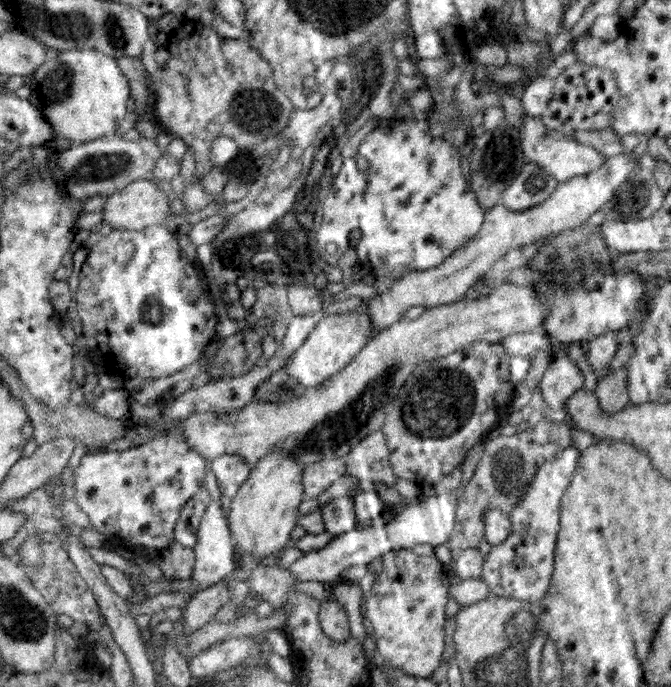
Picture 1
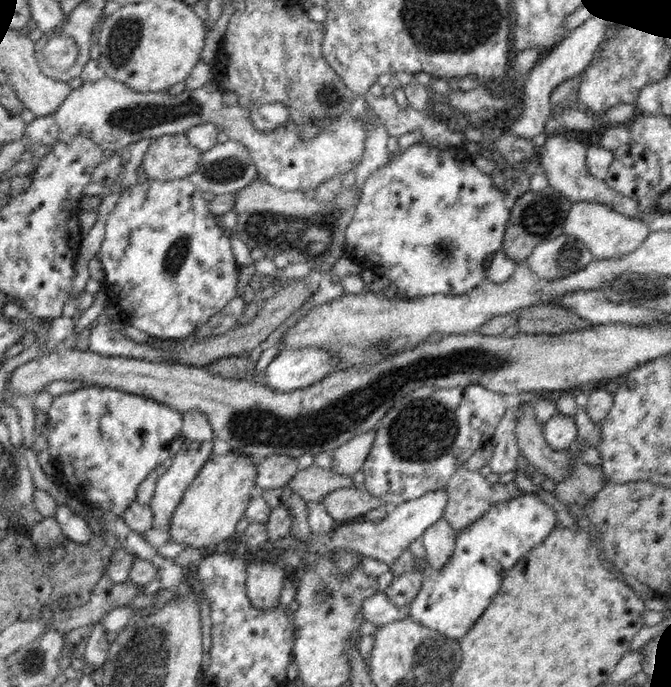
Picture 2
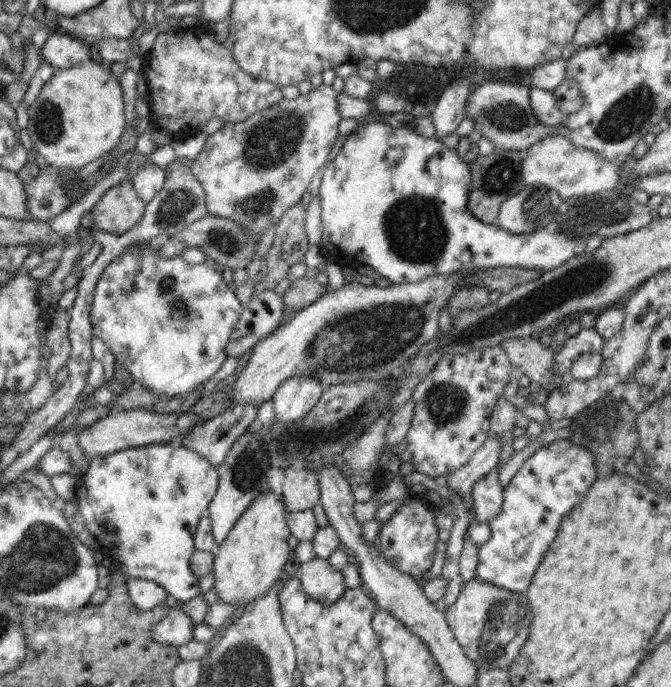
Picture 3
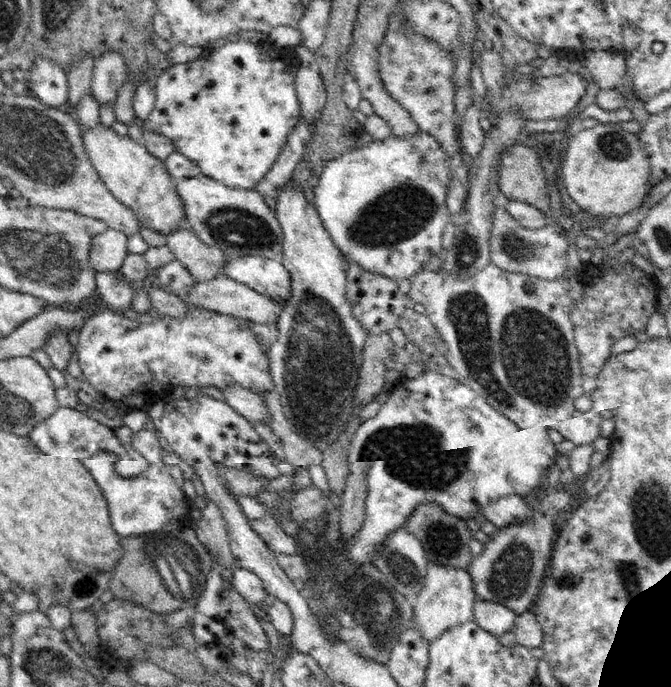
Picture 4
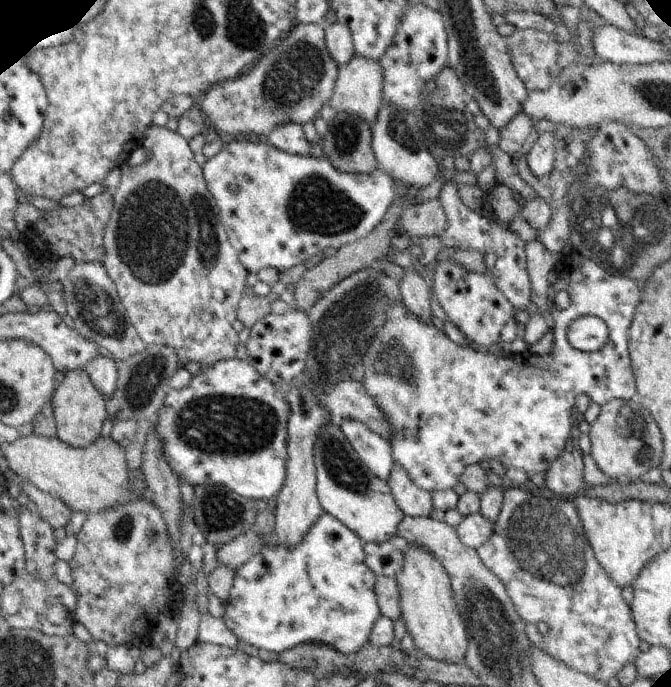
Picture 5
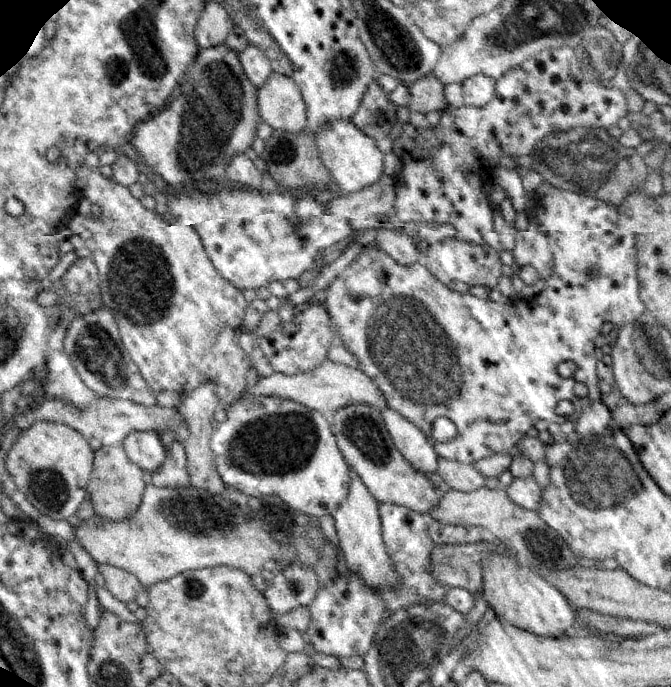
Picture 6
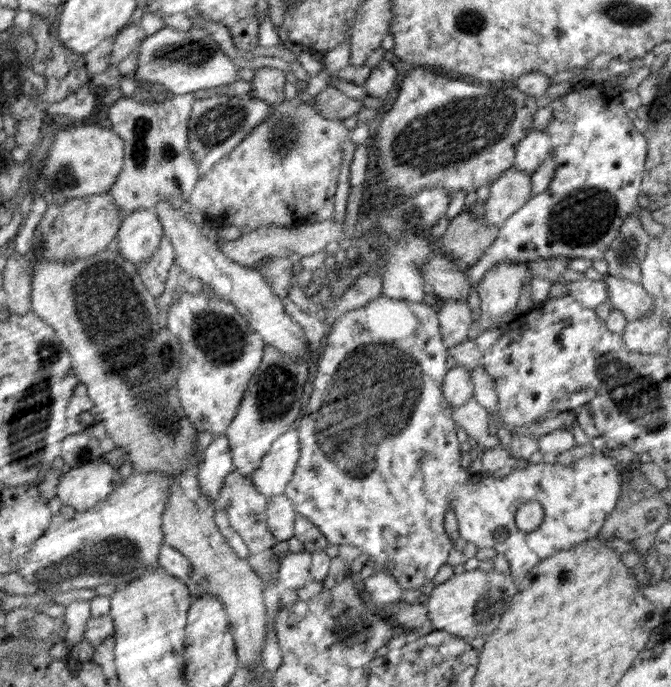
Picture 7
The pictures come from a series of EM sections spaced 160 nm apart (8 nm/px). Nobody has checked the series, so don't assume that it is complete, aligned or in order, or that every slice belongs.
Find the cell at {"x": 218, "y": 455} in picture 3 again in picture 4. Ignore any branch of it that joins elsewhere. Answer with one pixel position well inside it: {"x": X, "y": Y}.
{"x": 281, "y": 173}

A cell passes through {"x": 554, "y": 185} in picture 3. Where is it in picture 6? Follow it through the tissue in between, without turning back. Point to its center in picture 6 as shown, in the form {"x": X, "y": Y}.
{"x": 282, "y": 106}

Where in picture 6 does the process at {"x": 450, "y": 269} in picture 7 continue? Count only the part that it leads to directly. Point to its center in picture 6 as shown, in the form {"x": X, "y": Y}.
{"x": 351, "y": 209}

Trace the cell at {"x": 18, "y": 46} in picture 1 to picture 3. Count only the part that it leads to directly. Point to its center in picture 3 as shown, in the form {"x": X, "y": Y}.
{"x": 63, "y": 51}

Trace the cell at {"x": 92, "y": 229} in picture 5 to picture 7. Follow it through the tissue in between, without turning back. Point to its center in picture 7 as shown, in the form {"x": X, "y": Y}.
{"x": 268, "y": 85}

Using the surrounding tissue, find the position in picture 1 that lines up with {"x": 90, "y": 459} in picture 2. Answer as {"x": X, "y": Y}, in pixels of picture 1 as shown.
{"x": 129, "y": 520}

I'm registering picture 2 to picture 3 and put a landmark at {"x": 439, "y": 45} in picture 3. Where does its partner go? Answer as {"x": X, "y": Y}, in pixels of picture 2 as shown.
{"x": 515, "y": 83}

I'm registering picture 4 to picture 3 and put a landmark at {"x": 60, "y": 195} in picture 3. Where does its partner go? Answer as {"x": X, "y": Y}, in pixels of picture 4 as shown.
{"x": 553, "y": 134}

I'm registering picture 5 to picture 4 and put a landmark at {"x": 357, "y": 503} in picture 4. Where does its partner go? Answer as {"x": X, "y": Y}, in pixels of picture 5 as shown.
{"x": 402, "y": 198}

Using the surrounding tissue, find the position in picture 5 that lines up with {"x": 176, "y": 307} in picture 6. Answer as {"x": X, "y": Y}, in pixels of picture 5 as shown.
{"x": 182, "y": 264}

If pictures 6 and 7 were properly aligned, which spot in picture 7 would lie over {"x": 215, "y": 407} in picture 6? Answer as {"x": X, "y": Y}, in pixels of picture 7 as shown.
{"x": 213, "y": 265}

